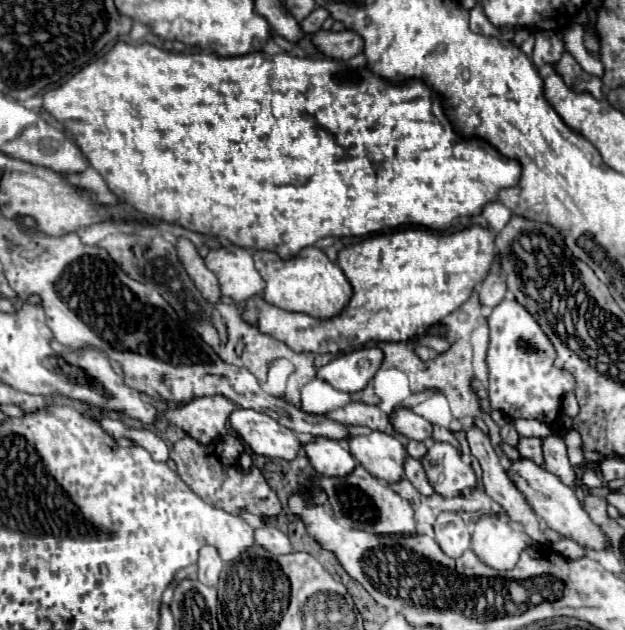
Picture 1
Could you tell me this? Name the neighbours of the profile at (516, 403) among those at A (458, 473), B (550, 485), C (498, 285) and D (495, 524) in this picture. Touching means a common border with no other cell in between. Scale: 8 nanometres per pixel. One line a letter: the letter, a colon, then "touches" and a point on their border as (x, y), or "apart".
A: apart
B: apart
C: touches (498, 302)
D: apart

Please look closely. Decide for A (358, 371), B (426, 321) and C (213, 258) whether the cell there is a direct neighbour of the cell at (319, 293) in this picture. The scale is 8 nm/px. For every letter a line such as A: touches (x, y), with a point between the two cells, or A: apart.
A: apart
B: touches (310, 314)
C: touches (258, 272)

